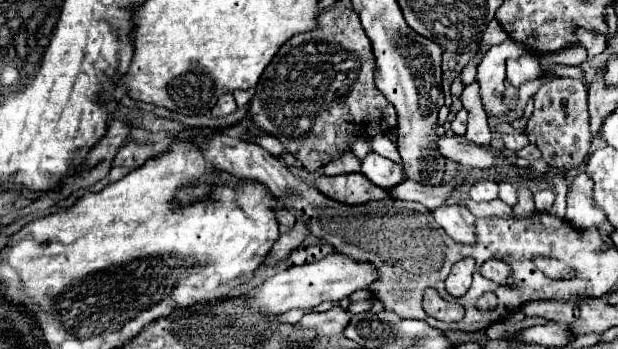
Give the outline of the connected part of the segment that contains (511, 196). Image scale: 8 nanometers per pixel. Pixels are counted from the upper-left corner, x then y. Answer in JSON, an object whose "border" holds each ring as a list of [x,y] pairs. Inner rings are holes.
{"border":[[[501,181],[498,183],[499,188],[499,198],[503,202],[507,202],[509,206],[513,206],[517,202],[517,189],[516,187],[508,181]]]}

